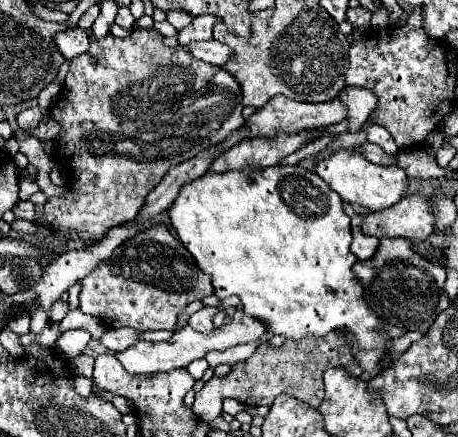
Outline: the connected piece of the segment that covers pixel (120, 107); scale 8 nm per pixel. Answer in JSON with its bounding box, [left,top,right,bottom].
[45,29,245,239]

